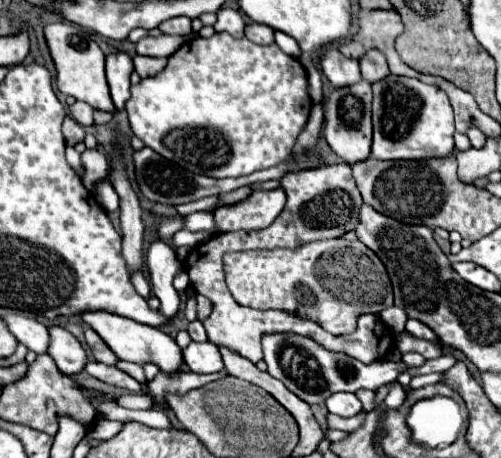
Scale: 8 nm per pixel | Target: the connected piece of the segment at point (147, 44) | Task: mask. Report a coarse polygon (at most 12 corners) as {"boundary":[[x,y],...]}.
{"boundary":[[174,35],[144,37],[136,51],[150,57],[170,57],[182,43]]}

